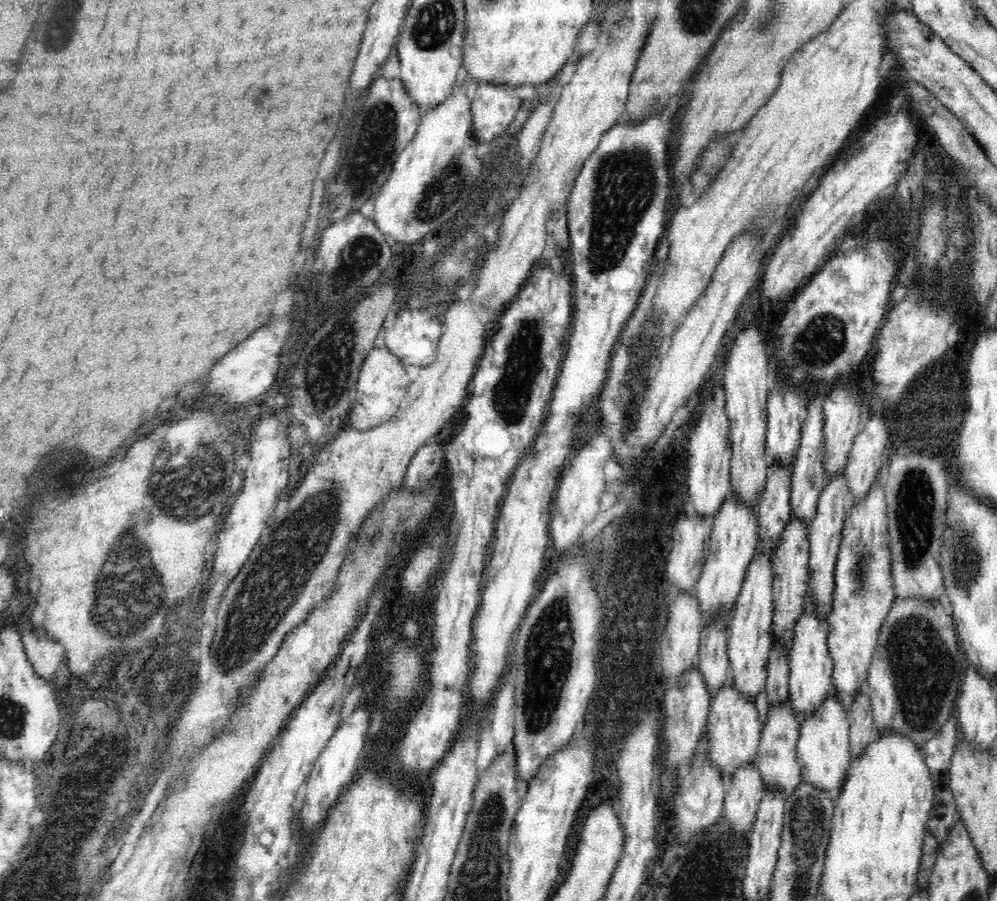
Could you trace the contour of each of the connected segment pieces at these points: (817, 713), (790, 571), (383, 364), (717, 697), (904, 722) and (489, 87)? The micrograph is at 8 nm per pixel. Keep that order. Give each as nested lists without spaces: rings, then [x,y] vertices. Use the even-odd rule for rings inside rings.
[[[830,691],[818,710],[812,711],[799,728],[797,738],[797,761],[800,765],[802,777],[808,784],[824,790],[832,801],[842,792],[846,781],[849,762],[851,761],[849,722],[846,707],[840,703],[838,695]]]
[[[791,510],[790,520],[786,523],[786,526],[784,526],[779,540],[772,559],[774,610],[770,636],[772,643],[774,641],[780,641],[789,652],[793,641],[793,630],[795,629],[797,618],[803,611],[804,597],[808,594],[810,588],[809,526],[806,525],[802,519],[796,517],[794,511]]]
[[[374,347],[360,366],[360,373],[355,386],[357,401],[346,414],[344,427],[354,428],[360,432],[370,430],[388,422],[397,414],[402,400],[406,396],[410,379],[406,375],[402,361],[395,354],[392,354],[387,347]]]
[[[726,682],[711,696],[711,707],[702,744],[710,755],[712,765],[720,769],[724,780],[732,778],[736,767],[756,762],[760,739],[761,725],[755,702],[746,697],[733,682]]]
[[[896,598],[880,627],[867,674],[866,688],[877,736],[886,731],[898,731],[923,749],[948,717],[955,715],[955,702],[964,674],[961,656],[953,617],[946,615],[940,601]]]
[[[482,84],[478,85],[473,101],[471,102],[472,111],[472,136],[480,143],[490,143],[508,128],[515,119],[516,113],[520,108],[520,99],[515,97],[516,86],[507,84]]]

